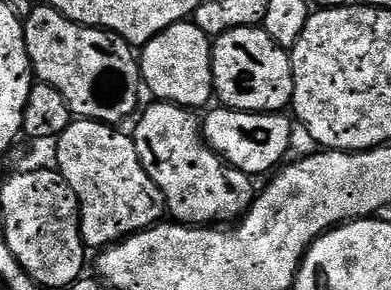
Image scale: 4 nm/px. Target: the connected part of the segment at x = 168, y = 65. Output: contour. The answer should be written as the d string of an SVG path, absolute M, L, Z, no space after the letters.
M192 21L173 23L164 29L152 41L148 41L140 51L140 66L142 69L142 82L145 90L154 94L155 100L163 103L175 103L178 107L191 109L205 108L211 98L215 98L214 90L214 52L212 50L211 36L204 34Z

